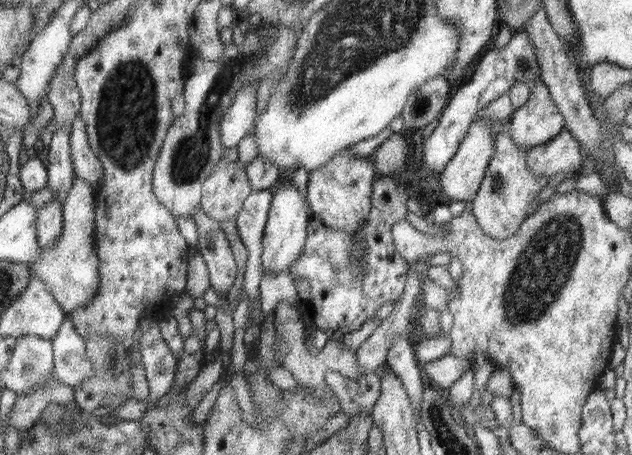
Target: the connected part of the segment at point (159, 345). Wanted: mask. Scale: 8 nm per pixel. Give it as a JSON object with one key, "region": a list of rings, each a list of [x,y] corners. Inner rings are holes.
{"region":[[[152,318],[152,326],[139,340],[141,357],[147,369],[147,380],[151,387],[149,402],[158,402],[175,382],[178,358],[173,354],[168,342],[161,336],[161,328]]]}

